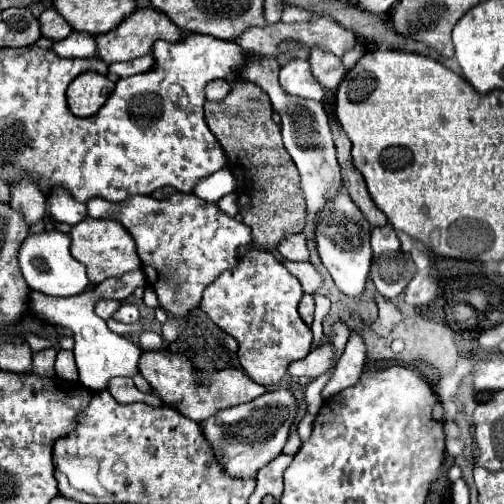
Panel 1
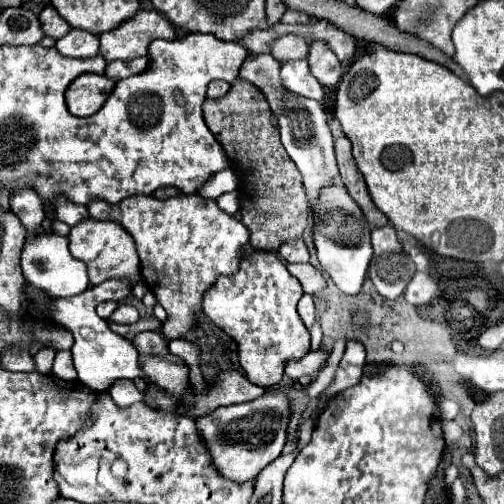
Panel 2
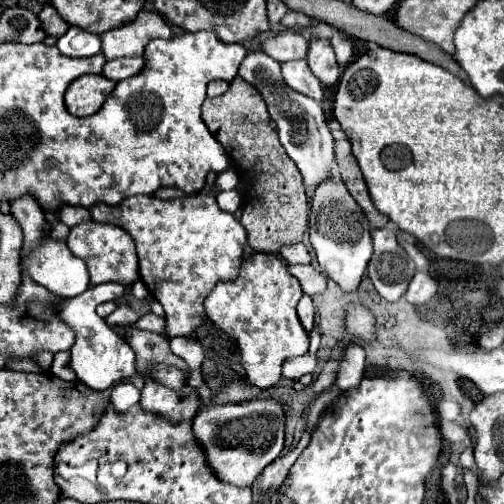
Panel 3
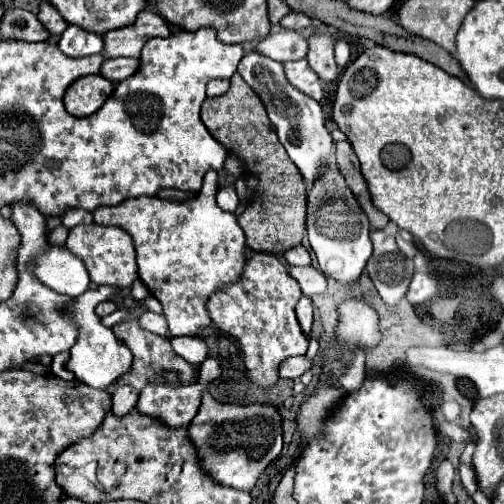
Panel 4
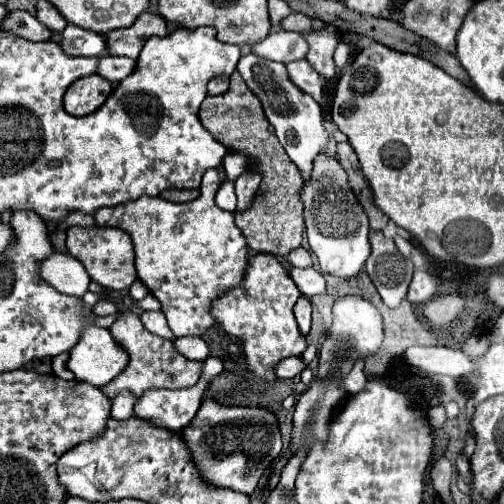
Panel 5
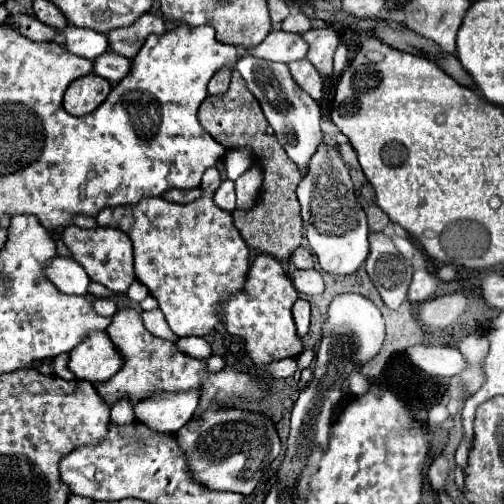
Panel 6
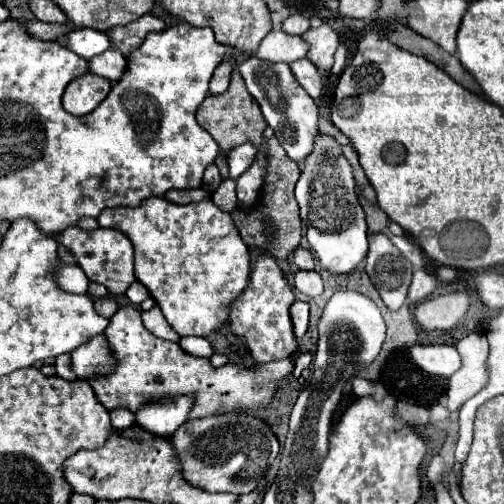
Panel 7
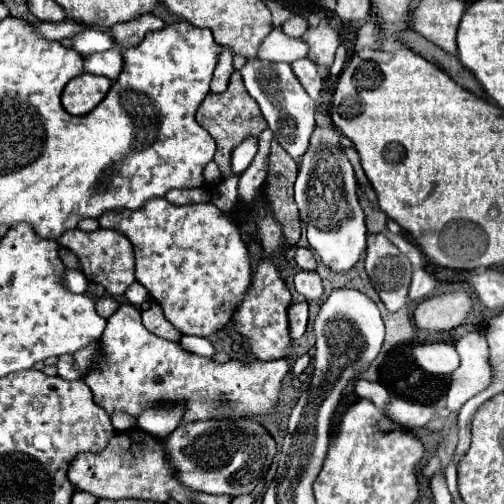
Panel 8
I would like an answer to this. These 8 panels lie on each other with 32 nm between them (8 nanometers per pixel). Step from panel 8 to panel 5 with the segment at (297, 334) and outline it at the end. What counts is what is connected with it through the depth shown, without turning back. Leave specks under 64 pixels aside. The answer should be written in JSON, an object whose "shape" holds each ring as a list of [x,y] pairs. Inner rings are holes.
{"shape":[[[304,296],[298,298],[298,302],[294,306],[294,316],[296,316],[296,322],[298,322],[300,334],[306,336],[308,330],[310,330],[310,302],[308,302],[308,298],[304,298]]]}

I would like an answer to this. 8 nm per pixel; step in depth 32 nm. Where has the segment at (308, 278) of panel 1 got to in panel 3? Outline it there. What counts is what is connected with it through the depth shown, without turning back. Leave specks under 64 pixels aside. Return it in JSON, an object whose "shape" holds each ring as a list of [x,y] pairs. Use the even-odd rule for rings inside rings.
{"shape":[[[306,264],[306,266],[288,266],[288,272],[300,282],[302,292],[308,294],[308,296],[322,294],[326,290],[326,276],[320,270],[312,268],[310,264]]]}

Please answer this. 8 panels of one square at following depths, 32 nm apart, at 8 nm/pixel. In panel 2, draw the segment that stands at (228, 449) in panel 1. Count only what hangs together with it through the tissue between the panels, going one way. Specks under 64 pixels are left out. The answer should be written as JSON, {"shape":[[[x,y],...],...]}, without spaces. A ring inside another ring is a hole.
{"shape":[[[264,394],[252,402],[232,404],[196,418],[196,430],[206,444],[212,464],[218,472],[236,484],[252,482],[264,466],[276,460],[286,444],[286,424],[290,418],[288,398],[284,394]]]}

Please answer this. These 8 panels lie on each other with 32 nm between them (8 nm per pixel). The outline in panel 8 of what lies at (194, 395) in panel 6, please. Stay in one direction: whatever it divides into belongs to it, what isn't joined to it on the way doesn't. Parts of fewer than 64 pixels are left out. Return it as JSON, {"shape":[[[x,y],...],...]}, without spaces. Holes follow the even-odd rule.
{"shape":[[[160,406],[160,408],[150,408],[140,416],[138,428],[148,432],[150,436],[164,438],[170,430],[176,430],[180,424],[182,412],[176,412],[176,406]]]}

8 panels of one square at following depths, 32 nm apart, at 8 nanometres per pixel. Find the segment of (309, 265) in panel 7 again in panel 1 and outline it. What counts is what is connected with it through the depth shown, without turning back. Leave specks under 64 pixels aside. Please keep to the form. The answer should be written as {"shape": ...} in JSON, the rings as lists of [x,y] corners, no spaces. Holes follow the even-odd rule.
{"shape":[[[296,234],[292,238],[286,238],[280,242],[278,252],[282,254],[284,260],[292,262],[306,262],[308,260],[308,248],[306,248],[306,238],[304,234]]]}

